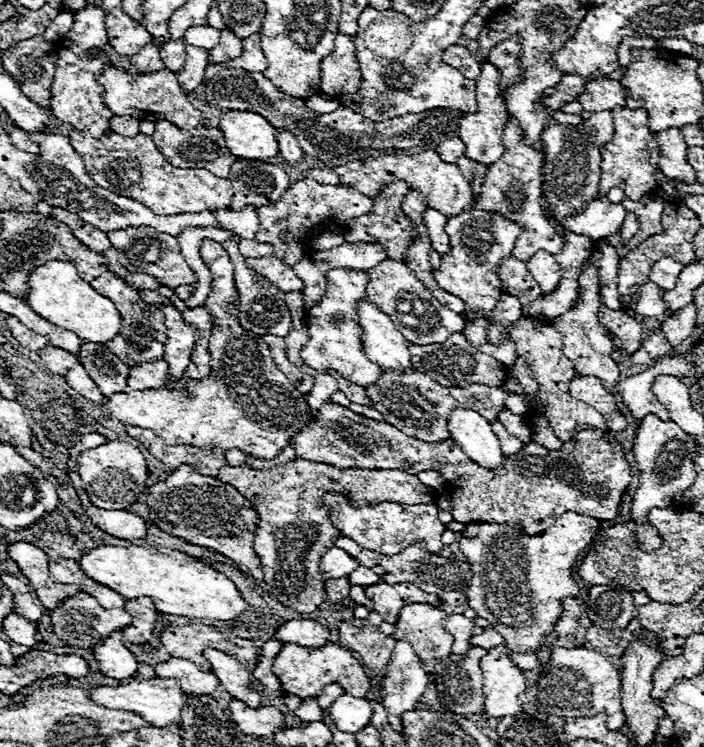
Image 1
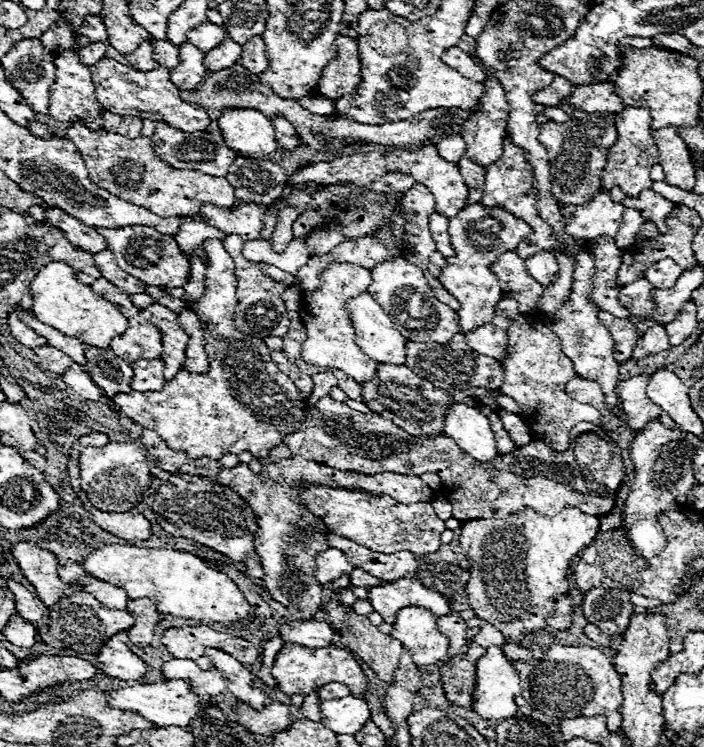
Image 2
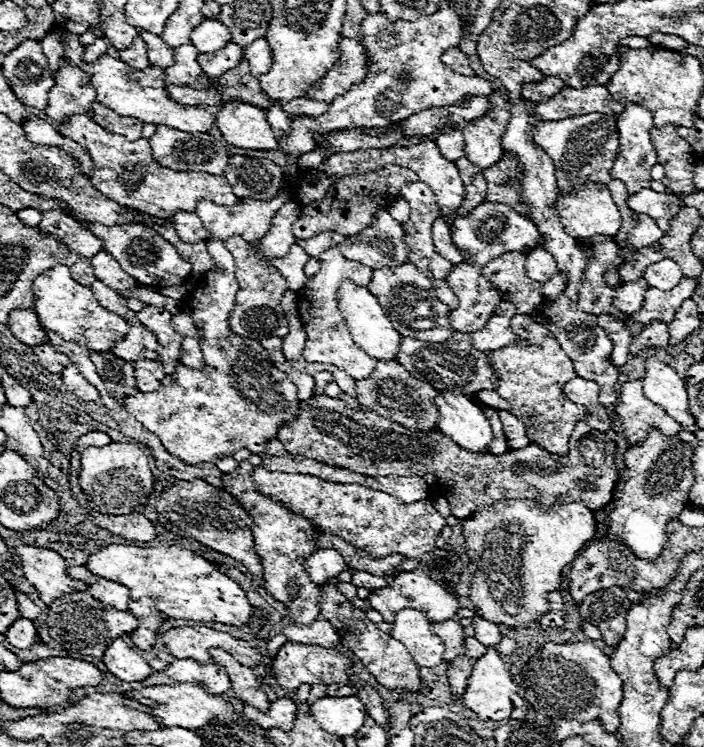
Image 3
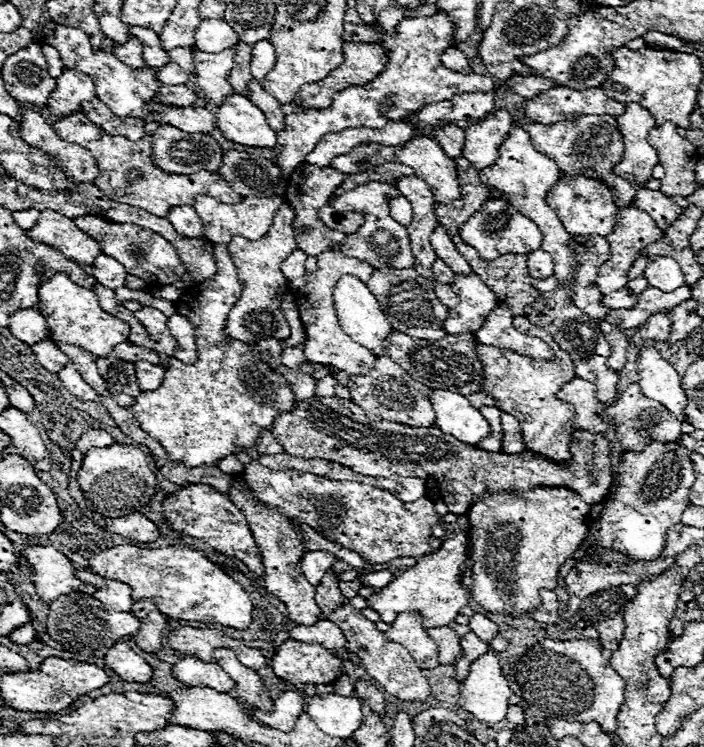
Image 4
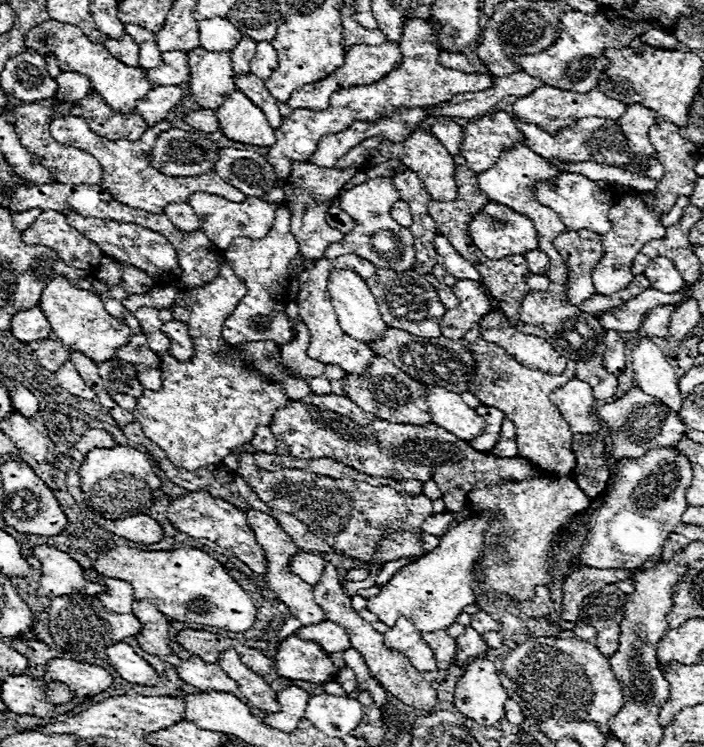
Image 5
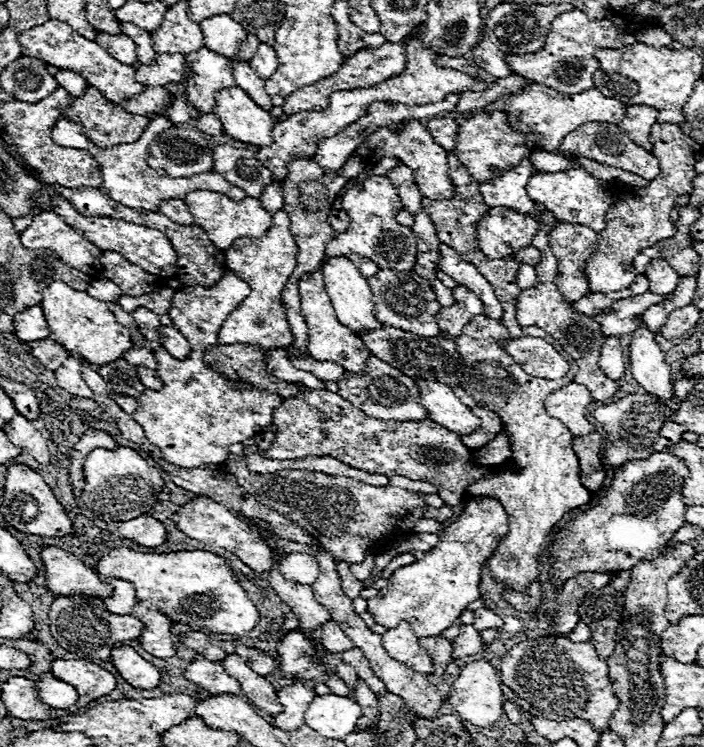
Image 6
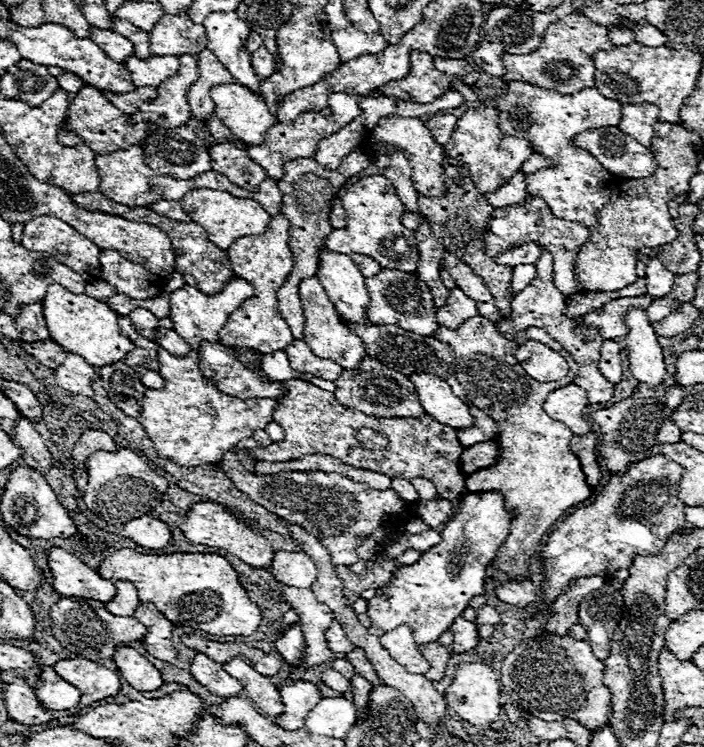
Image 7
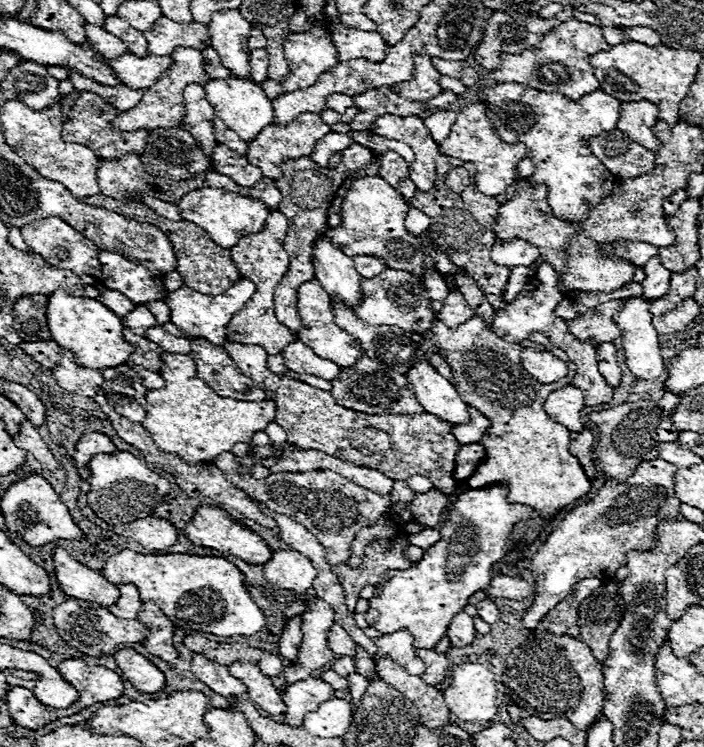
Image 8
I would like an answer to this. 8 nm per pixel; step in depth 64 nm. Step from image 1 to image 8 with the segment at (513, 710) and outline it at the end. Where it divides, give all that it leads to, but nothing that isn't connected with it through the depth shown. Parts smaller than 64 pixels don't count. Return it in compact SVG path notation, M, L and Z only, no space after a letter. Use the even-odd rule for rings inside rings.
M460 664L452 668L452 682L442 692L444 704L460 720L484 724L496 718L496 680L480 664Z

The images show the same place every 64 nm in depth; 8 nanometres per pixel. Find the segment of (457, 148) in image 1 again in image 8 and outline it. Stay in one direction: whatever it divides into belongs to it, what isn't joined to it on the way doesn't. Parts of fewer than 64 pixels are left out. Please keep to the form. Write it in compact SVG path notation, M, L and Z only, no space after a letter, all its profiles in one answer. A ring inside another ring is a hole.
M440 110L440 112L434 112L434 114L426 116L424 126L428 126L428 132L432 134L432 138L436 138L436 142L442 142L442 140L448 138L454 120L456 120L456 112Z

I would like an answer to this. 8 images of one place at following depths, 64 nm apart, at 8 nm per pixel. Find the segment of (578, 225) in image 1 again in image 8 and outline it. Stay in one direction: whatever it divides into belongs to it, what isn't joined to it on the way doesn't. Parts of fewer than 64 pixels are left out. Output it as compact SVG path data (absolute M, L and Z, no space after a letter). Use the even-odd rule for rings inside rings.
M516 82L484 86L478 96L486 104L486 114L496 134L508 144L526 144L526 158L536 162L530 182L548 186L548 202L556 218L582 220L592 206L612 192L614 174L592 154L586 140L616 128L622 106L618 98L596 90L572 102L558 92L540 92Z

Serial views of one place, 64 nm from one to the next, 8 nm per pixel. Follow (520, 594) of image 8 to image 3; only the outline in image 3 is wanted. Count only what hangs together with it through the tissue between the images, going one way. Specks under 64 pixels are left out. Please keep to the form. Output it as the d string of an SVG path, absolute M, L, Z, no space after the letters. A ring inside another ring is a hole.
M552 592L546 594L546 600L550 604L548 614L544 614L544 618L540 618L542 626L564 626L564 602L560 592Z

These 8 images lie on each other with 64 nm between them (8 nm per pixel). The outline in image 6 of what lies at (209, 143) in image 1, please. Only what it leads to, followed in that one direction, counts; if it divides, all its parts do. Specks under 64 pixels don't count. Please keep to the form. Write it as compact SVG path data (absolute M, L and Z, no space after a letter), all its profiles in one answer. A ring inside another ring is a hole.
M170 126L162 134L158 134L156 142L148 148L148 166L152 166L160 176L170 176L170 178L190 178L196 174L204 174L212 170L212 146L204 140L202 132L198 128L178 128Z

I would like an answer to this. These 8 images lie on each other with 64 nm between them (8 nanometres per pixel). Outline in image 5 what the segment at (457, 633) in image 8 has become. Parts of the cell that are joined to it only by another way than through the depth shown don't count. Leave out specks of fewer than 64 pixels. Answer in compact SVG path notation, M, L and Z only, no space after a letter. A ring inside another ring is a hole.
M470 626L466 628L466 632L462 636L456 638L456 646L456 660L459 657L468 659L472 656L478 656L478 654L482 654L482 652L488 650L488 646L482 642L482 636L474 628L470 628Z

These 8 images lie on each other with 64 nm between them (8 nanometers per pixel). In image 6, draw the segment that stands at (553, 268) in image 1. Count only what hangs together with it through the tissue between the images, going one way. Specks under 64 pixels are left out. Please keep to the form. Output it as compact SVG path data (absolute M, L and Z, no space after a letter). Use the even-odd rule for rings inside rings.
M526 246L526 248L522 248L522 250L518 250L516 254L512 254L512 258L520 258L520 262L524 264L530 264L530 266L536 266L538 262L540 262L540 258L542 258L542 254L540 254L540 250L538 248L534 248L534 246Z

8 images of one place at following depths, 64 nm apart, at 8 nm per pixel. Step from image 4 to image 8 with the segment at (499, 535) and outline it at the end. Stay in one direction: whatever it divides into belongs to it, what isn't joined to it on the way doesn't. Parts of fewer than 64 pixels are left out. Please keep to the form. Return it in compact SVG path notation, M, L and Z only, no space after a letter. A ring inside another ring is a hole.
M470 318L458 328L450 328L444 322L436 320L422 336L432 340L438 346L440 354L446 358L448 366L452 368L454 386L464 402L480 410L492 422L488 434L484 434L484 442L480 442L486 450L484 462L476 466L474 474L468 478L468 486L484 488L508 482L508 502L528 504L544 516L544 520L528 520L524 524L518 524L512 534L516 546L524 546L524 542L534 542L544 526L554 520L560 508L590 492L588 476L584 474L580 462L568 452L570 430L552 422L542 408L552 390L568 386L572 382L572 378L576 376L576 364L568 360L566 352L550 343L544 334L532 334L532 342L546 346L553 355L568 364L566 378L552 384L540 384L524 370L520 362L520 354L524 348L520 344L504 342L500 336L488 330L480 318Z

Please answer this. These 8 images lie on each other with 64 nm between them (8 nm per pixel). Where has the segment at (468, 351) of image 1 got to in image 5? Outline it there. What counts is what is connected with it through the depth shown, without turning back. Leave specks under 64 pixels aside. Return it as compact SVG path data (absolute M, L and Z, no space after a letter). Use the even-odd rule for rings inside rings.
M388 328L380 338L368 342L368 346L374 350L376 356L384 356L392 360L392 364L400 370L404 370L410 378L432 384L432 386L444 386L448 390L456 392L468 392L468 382L474 374L474 358L464 348L462 340L448 340L448 338L420 338L414 334L406 334L404 330Z

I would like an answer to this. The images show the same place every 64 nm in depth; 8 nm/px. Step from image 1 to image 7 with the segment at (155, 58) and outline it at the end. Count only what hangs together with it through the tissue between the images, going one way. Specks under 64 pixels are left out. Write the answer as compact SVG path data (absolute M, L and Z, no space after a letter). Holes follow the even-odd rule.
M92 26L90 38L92 38L92 42L96 42L96 44L104 50L104 54L108 54L108 58L112 58L114 62L124 62L128 56L134 54L132 44L130 44L124 36L116 34L116 32L110 32L110 30L102 30L102 28Z

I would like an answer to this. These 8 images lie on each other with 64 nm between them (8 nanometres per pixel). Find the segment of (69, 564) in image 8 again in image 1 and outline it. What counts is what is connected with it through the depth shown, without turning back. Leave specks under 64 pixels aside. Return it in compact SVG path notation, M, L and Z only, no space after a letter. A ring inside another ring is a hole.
M14 542L8 546L8 556L20 566L22 574L30 580L36 590L36 596L46 608L54 608L60 600L80 592L78 586L60 584L50 576L48 554L38 546L28 542Z

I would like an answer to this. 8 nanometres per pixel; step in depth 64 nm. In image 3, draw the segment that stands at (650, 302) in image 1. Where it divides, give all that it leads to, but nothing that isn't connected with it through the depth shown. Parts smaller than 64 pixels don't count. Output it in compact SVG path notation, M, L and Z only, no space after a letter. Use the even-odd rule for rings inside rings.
M639 278L636 281L624 282L622 286L616 288L616 294L614 294L614 306L622 312L638 312L638 308L642 306L642 298L644 298L644 292L648 288L648 282L644 278Z

